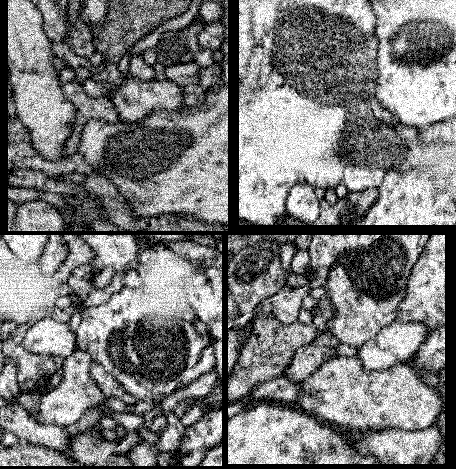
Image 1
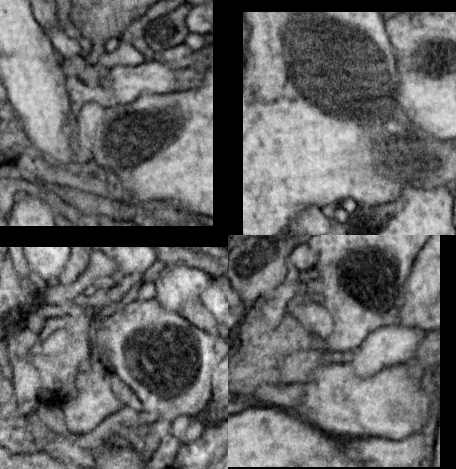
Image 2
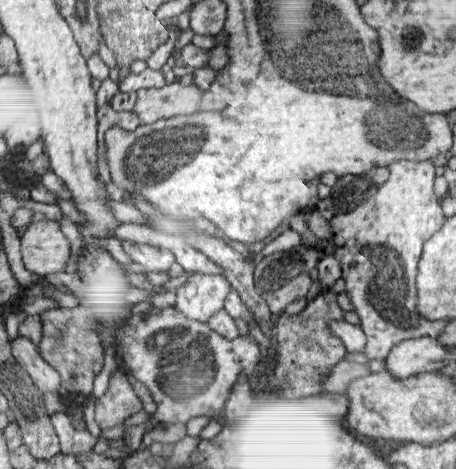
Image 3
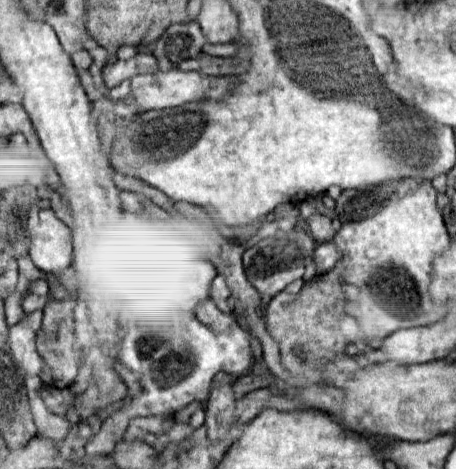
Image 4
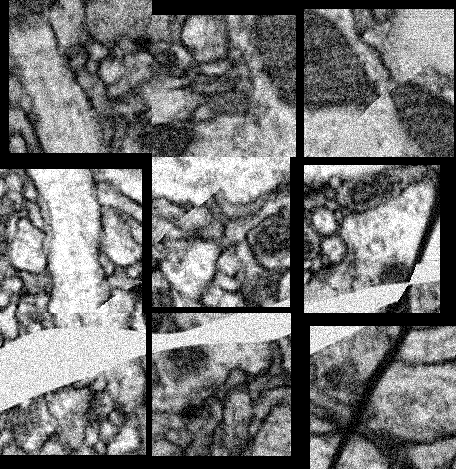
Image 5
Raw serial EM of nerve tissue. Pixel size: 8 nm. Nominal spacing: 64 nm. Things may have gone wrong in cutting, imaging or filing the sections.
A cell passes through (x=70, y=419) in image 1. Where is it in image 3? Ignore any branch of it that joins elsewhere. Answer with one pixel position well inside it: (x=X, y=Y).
(x=121, y=401)

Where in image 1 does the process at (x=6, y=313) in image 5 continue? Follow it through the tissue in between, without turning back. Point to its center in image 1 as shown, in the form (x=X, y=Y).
(x=6, y=384)

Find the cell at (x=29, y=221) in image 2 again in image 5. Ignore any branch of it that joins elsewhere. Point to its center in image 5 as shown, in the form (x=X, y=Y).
(x=27, y=257)

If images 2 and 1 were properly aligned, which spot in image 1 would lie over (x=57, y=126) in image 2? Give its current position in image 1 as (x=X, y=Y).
(x=61, y=138)

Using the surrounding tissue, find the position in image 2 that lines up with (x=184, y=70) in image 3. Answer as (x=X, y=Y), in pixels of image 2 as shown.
(x=162, y=47)

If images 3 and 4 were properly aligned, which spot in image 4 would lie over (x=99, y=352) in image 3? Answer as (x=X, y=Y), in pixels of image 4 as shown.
(x=87, y=341)

